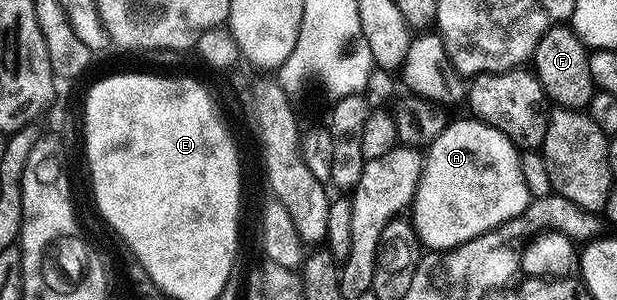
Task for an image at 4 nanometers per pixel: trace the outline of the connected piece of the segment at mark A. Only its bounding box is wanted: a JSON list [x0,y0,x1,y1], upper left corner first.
[411,119,533,252]

